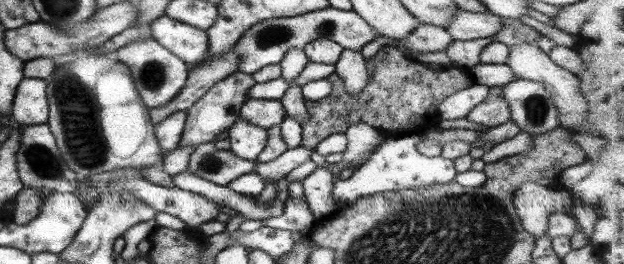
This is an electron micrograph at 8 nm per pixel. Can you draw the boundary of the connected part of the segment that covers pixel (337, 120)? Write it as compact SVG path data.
M390 45L381 46L366 62L367 86L363 86L363 90L349 94L339 75L331 74L327 79L331 81L333 90L327 94L327 98L305 101L309 118L302 126L303 148L316 150L319 142L330 134L344 133L352 124L359 122L380 129L386 136L421 134L429 129L440 129L438 108L443 99L475 83L467 69L453 66L442 71L431 70L411 60L403 54L403 50Z

